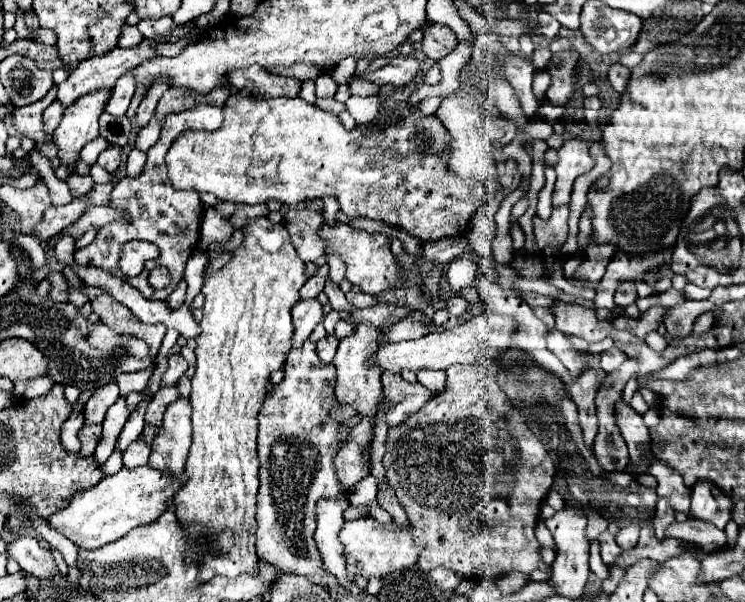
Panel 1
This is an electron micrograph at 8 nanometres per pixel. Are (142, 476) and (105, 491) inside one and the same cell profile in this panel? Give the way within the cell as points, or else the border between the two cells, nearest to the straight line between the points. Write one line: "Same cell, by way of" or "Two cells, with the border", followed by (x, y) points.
Same cell, by way of (123, 485)

